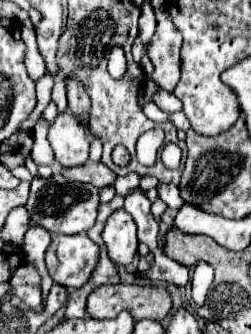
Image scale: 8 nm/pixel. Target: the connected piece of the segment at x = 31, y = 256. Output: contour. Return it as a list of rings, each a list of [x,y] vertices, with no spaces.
[[[37,224],[31,226],[25,234],[25,244],[23,244],[23,252],[29,264],[33,264],[41,276],[41,290],[43,304],[46,302],[47,294],[53,286],[53,280],[49,278],[47,266],[45,266],[45,252],[51,244],[51,234],[45,228],[39,228]]]

